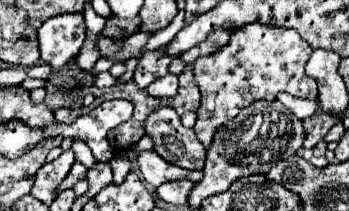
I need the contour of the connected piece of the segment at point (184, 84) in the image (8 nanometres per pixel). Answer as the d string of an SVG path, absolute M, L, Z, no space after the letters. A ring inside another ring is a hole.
M187 65L187 69L179 75L179 93L171 99L163 99L161 107L173 107L177 115L185 115L187 111L197 111L199 109L199 87L193 79L193 67Z

